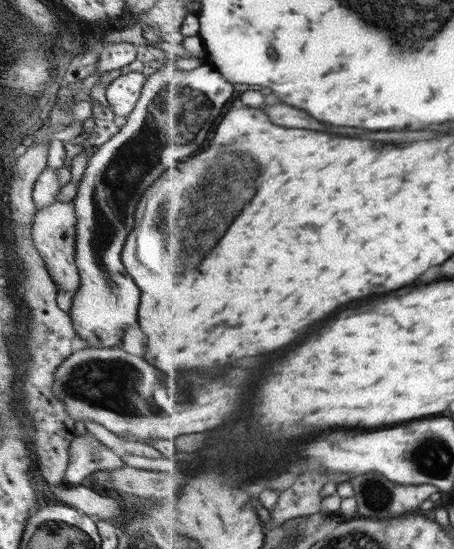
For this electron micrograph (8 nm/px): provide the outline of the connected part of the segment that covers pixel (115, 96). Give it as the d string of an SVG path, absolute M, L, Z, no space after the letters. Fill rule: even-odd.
M128 72L114 78L106 86L105 98L115 116L127 116L133 110L145 79L144 74Z

